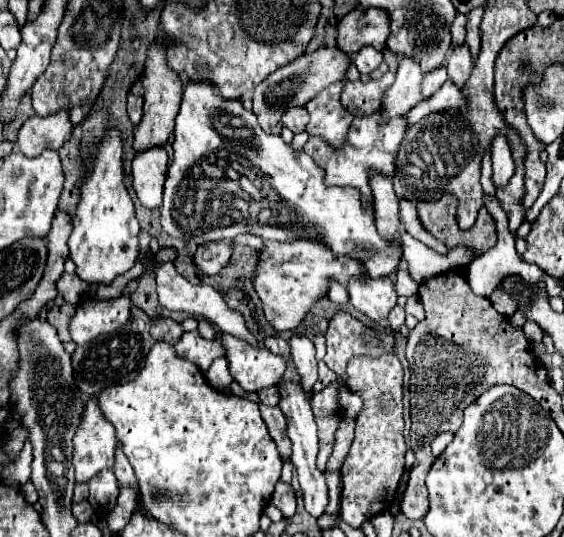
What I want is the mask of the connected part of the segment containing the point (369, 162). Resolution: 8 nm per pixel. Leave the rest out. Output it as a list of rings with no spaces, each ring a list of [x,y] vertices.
[[[373,114],[373,116],[363,116],[363,118],[355,118],[349,126],[347,138],[341,144],[341,148],[331,148],[325,140],[321,140],[319,136],[311,136],[309,142],[305,144],[305,152],[317,162],[321,164],[321,168],[325,168],[327,176],[325,176],[325,184],[329,186],[353,186],[353,188],[361,188],[361,192],[365,192],[365,196],[369,196],[369,200],[373,200],[373,194],[369,192],[369,168],[381,168],[381,172],[389,172],[389,178],[393,176],[393,160],[397,156],[397,148],[403,140],[405,134],[405,120],[401,116],[381,124],[381,116]]]

